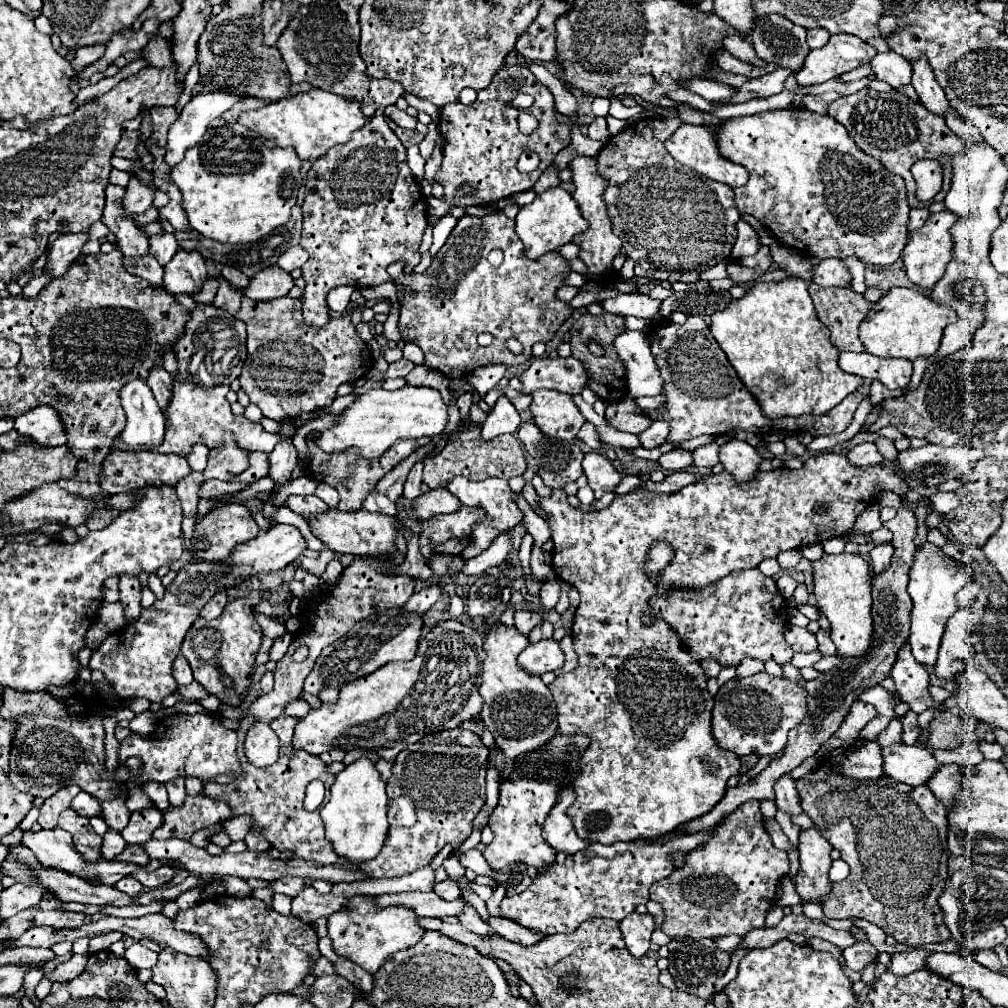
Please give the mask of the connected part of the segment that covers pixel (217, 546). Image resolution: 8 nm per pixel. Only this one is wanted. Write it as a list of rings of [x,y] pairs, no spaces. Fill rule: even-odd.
[[[227,503],[211,513],[207,513],[197,525],[195,525],[195,535],[193,535],[193,553],[195,557],[203,561],[227,561],[227,557],[233,553],[233,549],[241,543],[247,543],[259,535],[259,527],[255,519],[251,517],[249,509],[245,505],[237,503]]]

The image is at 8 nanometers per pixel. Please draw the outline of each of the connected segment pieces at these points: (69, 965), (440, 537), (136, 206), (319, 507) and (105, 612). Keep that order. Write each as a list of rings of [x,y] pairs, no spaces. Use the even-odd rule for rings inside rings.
[[[71,955],[71,959],[59,964],[53,972],[47,973],[45,977],[53,983],[75,979],[85,969],[87,957],[89,955]]]
[[[461,505],[453,513],[443,513],[427,521],[419,521],[421,523],[421,535],[419,535],[421,555],[425,557],[425,561],[429,561],[435,555],[435,549],[431,547],[431,543],[443,545],[449,539],[469,539],[475,523],[483,519],[485,519],[485,509]]]
[[[131,175],[123,203],[125,203],[125,213],[129,217],[133,217],[135,213],[143,213],[153,205],[153,191],[147,187],[147,183],[143,183],[135,175]]]
[[[291,495],[287,497],[287,505],[307,521],[313,521],[321,513],[329,511],[329,507],[315,495]]]
[[[103,601],[101,607],[99,607],[99,621],[103,621],[111,631],[117,631],[117,629],[123,629],[127,625],[125,621],[125,615],[123,615],[123,605],[117,601],[117,603],[107,603]]]

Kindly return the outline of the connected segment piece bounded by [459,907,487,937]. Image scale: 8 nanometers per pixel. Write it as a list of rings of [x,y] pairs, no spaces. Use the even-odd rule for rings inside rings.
[[[465,907],[463,915],[459,915],[461,925],[465,925],[469,931],[479,933],[481,937],[487,937],[487,923],[479,917],[479,913],[473,907]]]

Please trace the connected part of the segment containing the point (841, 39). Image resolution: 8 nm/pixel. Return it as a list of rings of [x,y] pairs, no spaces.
[[[837,33],[831,35],[827,45],[809,51],[803,67],[795,73],[795,79],[801,87],[825,83],[871,61],[875,55],[875,49],[859,37]]]

